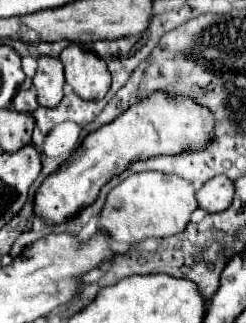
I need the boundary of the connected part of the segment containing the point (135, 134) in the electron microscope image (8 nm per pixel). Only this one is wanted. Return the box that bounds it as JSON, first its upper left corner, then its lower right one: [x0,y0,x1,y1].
[33,93,213,225]

